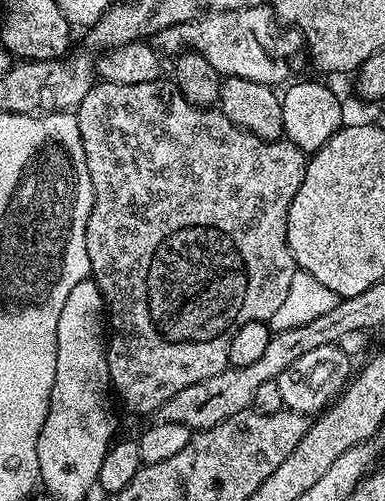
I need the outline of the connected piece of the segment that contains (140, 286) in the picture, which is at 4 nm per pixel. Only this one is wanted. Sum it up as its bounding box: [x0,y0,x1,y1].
[74,77,309,415]

